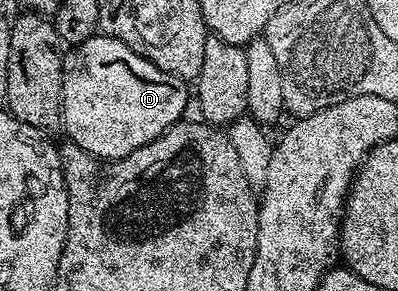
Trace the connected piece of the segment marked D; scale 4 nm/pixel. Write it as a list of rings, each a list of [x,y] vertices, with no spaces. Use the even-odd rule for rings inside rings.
[[[101,33],[93,35],[88,41],[77,44],[73,48],[71,55],[67,54],[64,59],[62,69],[62,123],[68,134],[69,142],[75,143],[80,149],[84,149],[90,155],[95,155],[98,159],[112,160],[122,159],[128,153],[132,153],[136,149],[140,149],[144,145],[148,145],[157,135],[163,135],[167,129],[174,126],[183,118],[182,115],[186,111],[186,87],[187,84],[183,80],[178,79],[175,75],[169,75],[168,72],[162,71],[156,65],[152,65],[152,61],[148,61],[144,57],[140,57],[128,45],[124,45],[120,40],[112,38],[111,35],[103,35]]]

